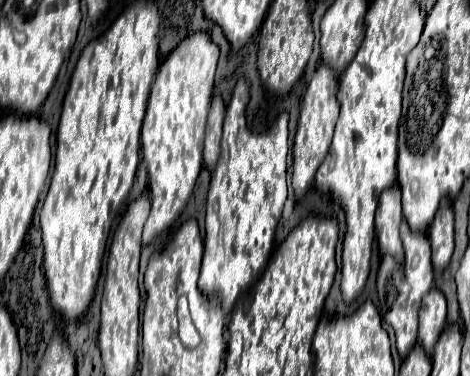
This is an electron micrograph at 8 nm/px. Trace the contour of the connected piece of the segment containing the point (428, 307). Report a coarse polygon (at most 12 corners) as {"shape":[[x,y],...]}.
{"shape":[[437,287],[419,311],[419,343],[427,355],[447,325],[447,299]]}

